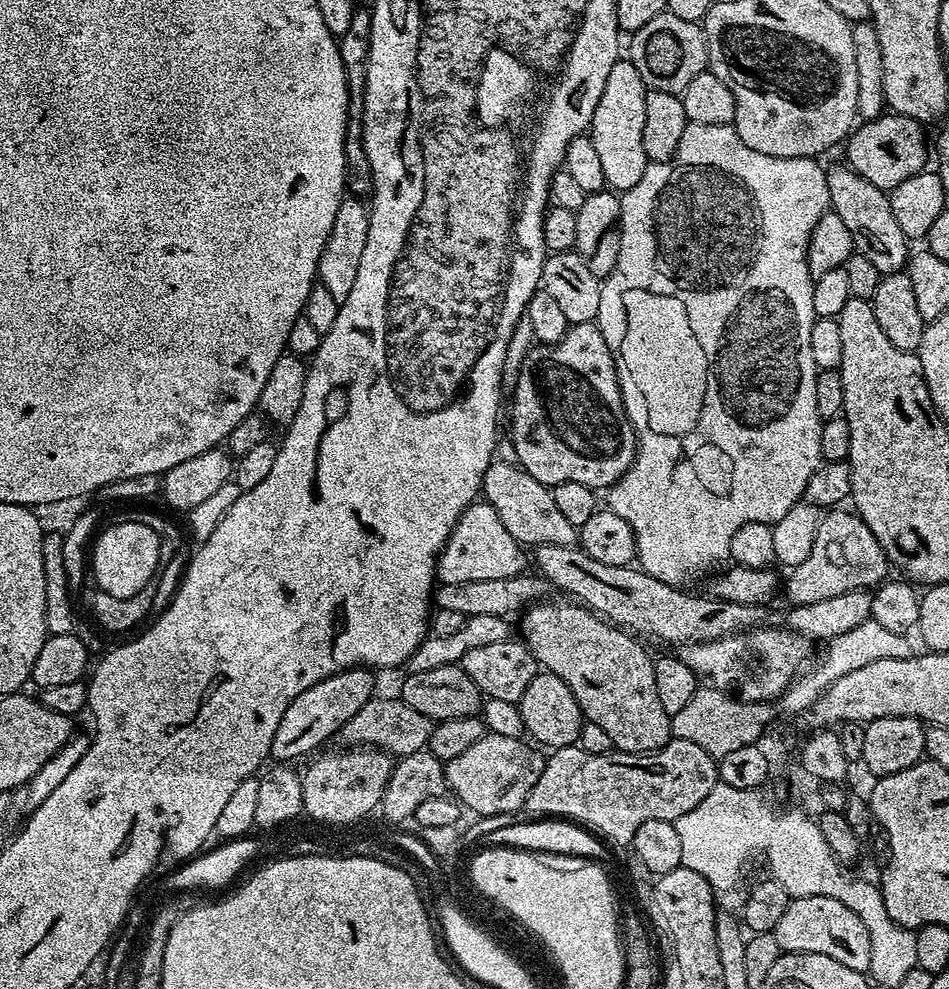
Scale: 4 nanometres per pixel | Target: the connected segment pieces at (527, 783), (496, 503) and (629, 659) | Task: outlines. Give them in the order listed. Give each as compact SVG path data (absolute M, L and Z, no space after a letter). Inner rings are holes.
M485 731L484 736L478 742L474 742L474 746L458 754L458 758L450 758L446 761L444 773L448 783L448 792L467 811L469 808L470 811L477 812L480 816L504 816L507 812L521 811L530 790L534 790L534 782L538 782L538 778L542 775L545 762L545 757L540 756L541 749L536 746L528 748L527 743L529 744L529 741L524 738L506 738L502 734Z
M494 462L484 475L483 499L498 514L502 526L519 544L525 546L568 546L578 540L578 530L558 510L549 485L530 478L530 474L512 462ZM532 544L532 545L531 545Z
M579 602L568 604L533 604L523 613L520 628L522 639L534 654L541 669L554 673L574 694L580 712L585 721L601 730L606 730L613 749L618 752L656 752L667 746L672 735L672 717L662 710L658 699L658 682L654 679L654 660L639 644L633 633L599 617L591 608L585 608Z

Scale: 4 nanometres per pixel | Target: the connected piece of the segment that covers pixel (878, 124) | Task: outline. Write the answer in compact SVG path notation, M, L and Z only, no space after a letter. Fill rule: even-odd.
M883 114L876 119L865 119L846 141L848 148L847 167L853 168L866 182L891 190L898 182L914 178L914 174L925 171L930 160L930 144L924 141L925 125L909 116Z

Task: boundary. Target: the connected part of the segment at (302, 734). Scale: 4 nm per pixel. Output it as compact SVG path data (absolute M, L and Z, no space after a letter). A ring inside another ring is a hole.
M361 666L350 668L346 672L339 672L314 686L310 690L302 690L294 702L290 702L286 714L282 714L282 722L278 722L278 730L274 730L274 742L270 753L271 759L276 762L296 762L299 756L307 752L315 753L328 739L335 737L362 706L372 699L377 691L376 680L369 669Z

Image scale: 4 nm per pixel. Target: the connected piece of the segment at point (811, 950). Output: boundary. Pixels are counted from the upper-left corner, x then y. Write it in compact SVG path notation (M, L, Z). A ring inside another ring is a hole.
M797 896L789 899L786 914L775 930L781 953L801 952L802 954L826 954L850 970L867 973L870 966L870 933L850 906L842 906L834 898L825 896Z

